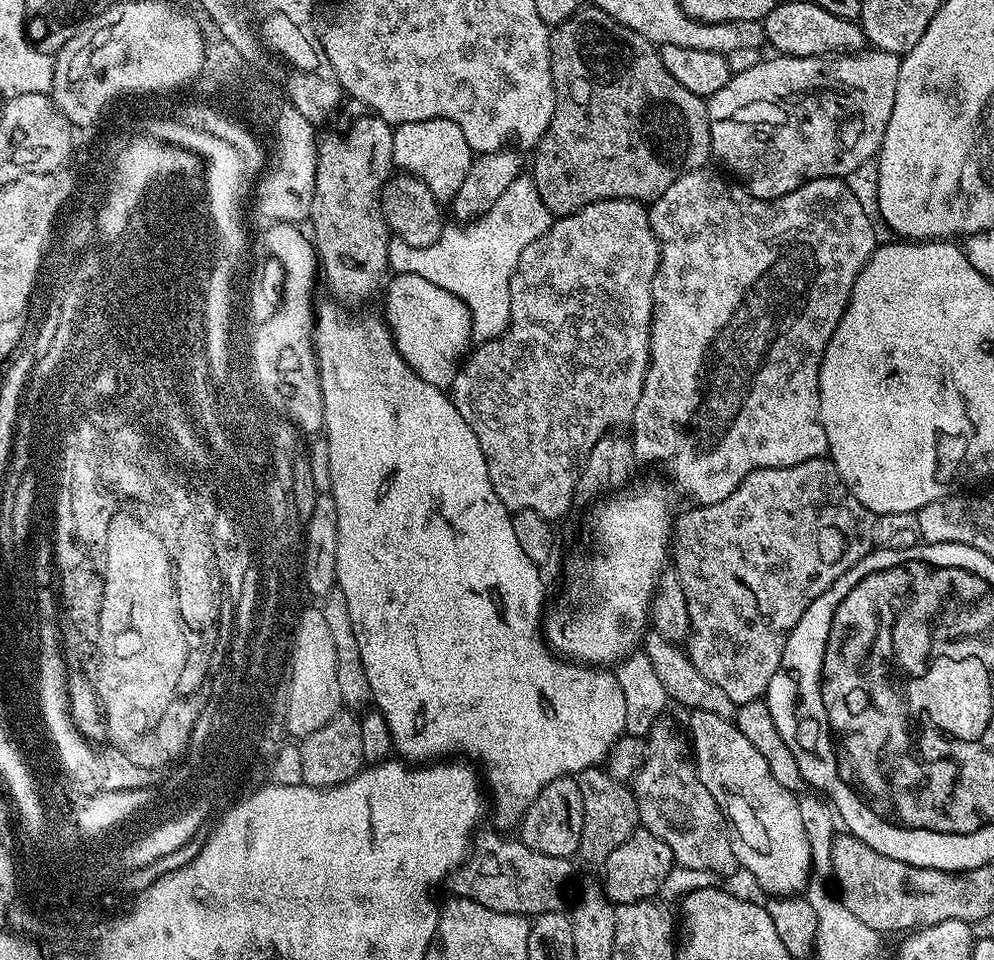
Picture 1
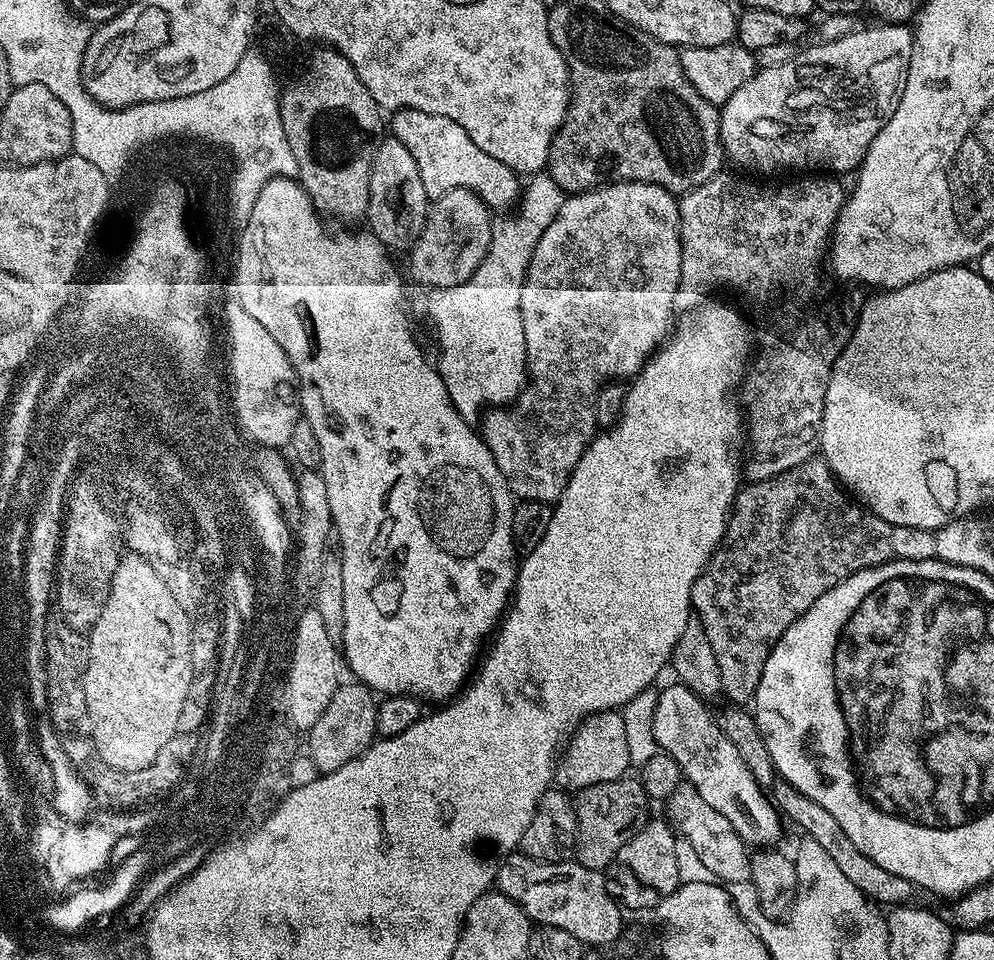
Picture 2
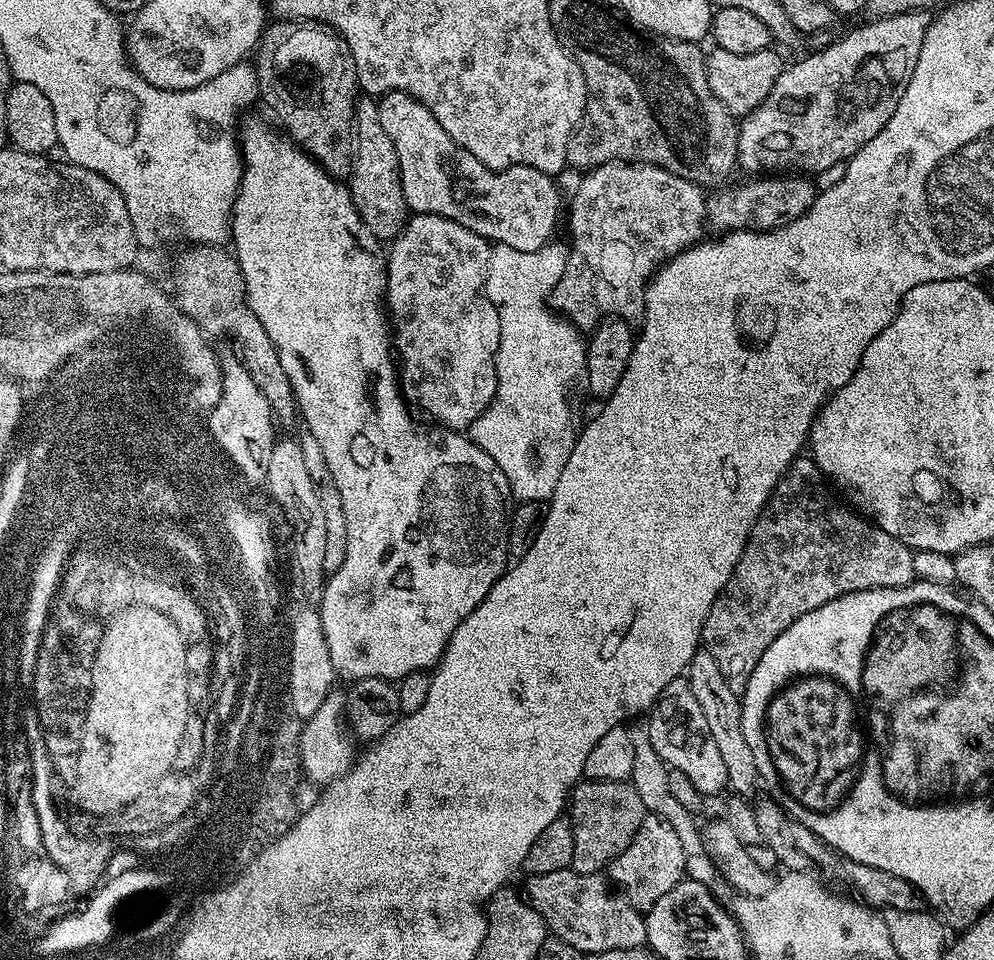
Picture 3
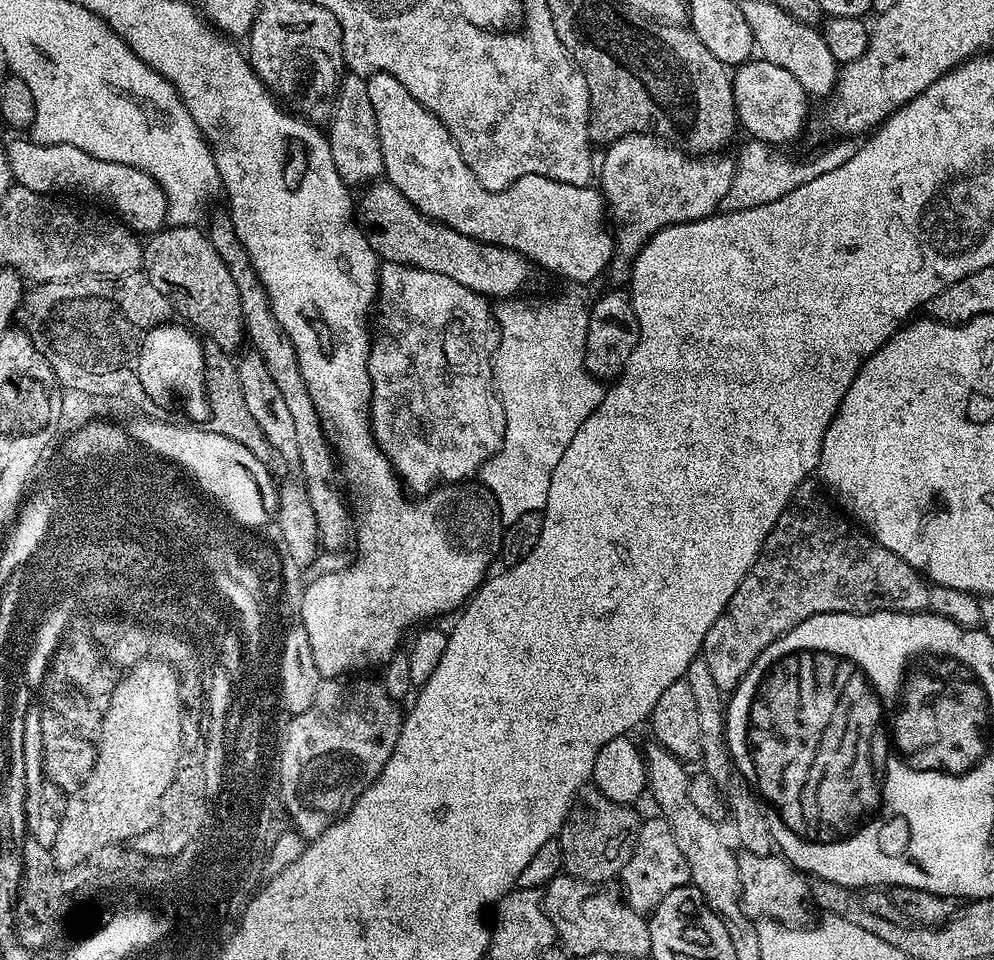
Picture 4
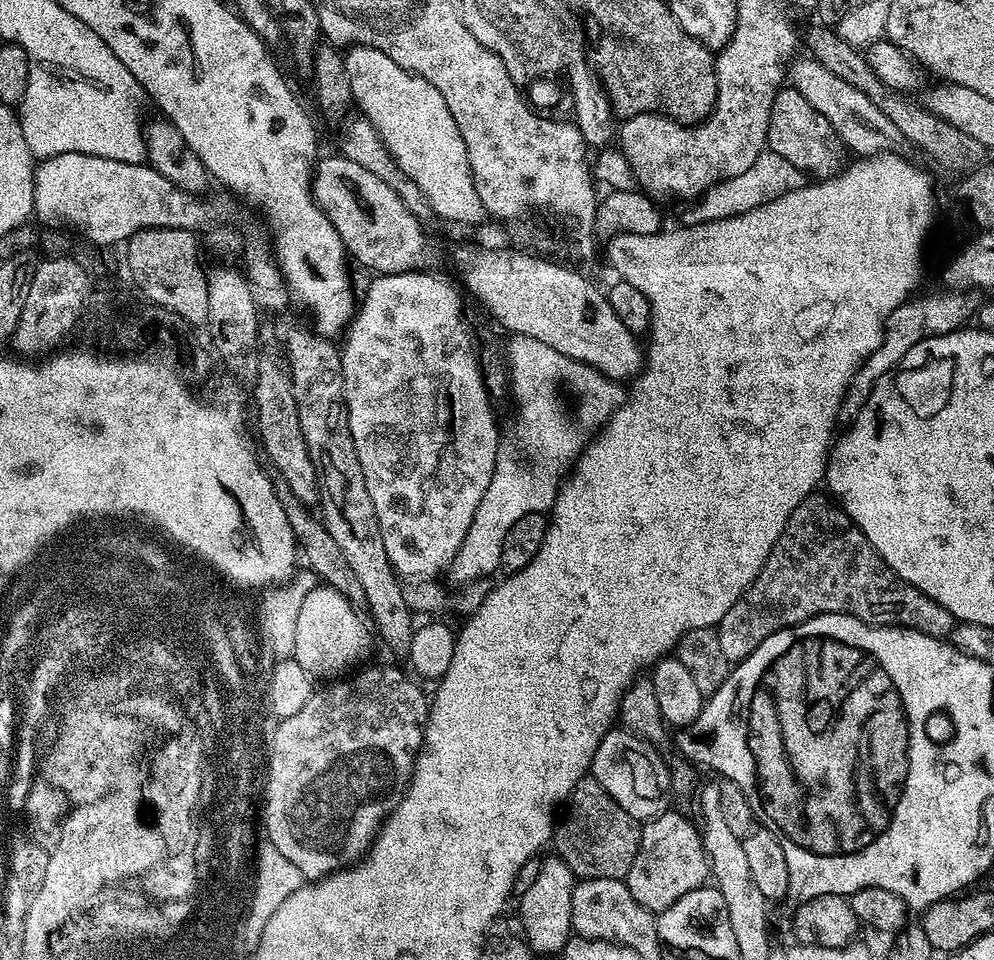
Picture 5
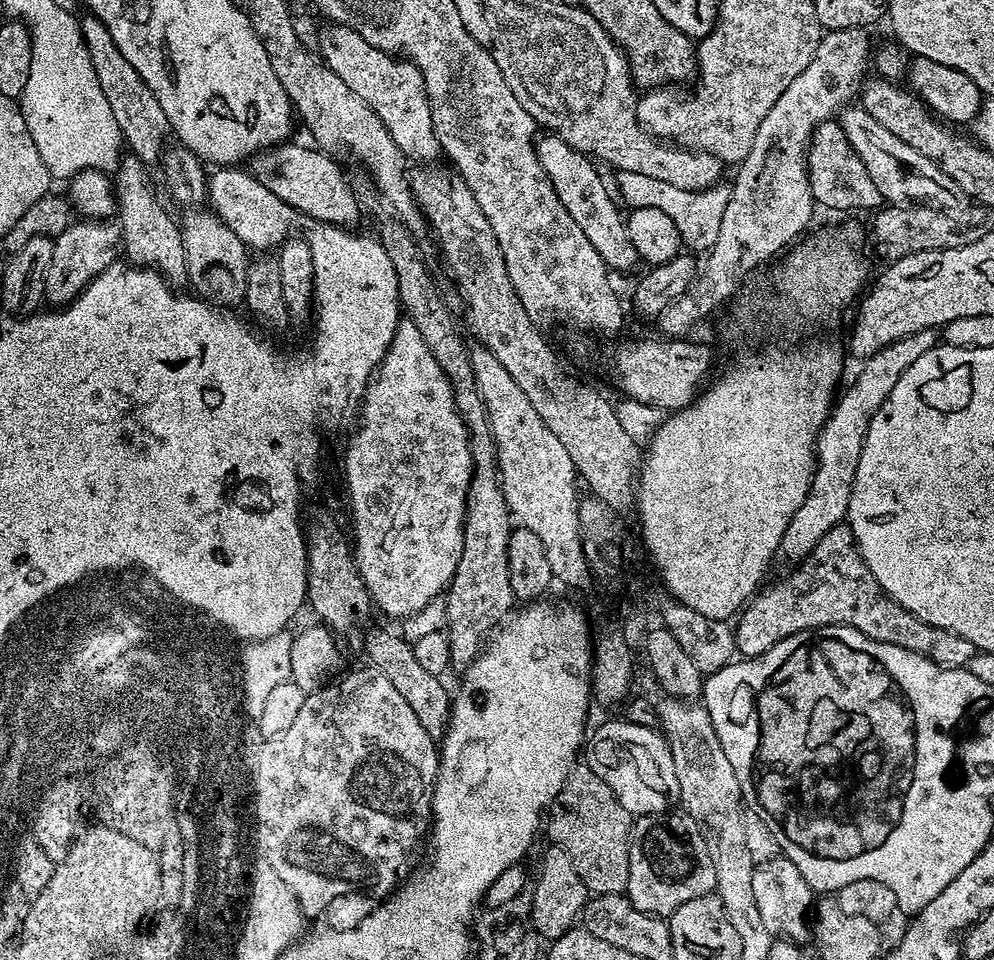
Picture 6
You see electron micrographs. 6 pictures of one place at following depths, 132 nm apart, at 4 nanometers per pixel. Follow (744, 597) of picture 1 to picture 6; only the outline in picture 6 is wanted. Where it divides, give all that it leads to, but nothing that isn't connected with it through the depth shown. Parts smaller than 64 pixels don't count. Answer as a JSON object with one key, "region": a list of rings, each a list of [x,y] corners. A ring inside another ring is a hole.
{"region":[[[847,523],[826,530],[826,534],[822,534],[822,538],[810,550],[808,556],[805,556],[793,568],[796,569],[789,576],[774,581],[769,588],[761,587],[739,613],[734,624],[734,631],[736,650],[741,657],[760,656],[763,652],[771,652],[772,647],[782,642],[782,638],[799,637],[809,632],[811,628],[825,628],[835,624],[857,628],[871,640],[890,642],[890,646],[902,646],[906,650],[914,650],[914,654],[922,654],[944,668],[965,667],[969,658],[975,656],[978,651],[966,638],[945,628],[930,626],[922,622],[922,618],[910,614],[910,610],[906,610],[898,601],[886,595],[882,586],[878,586],[878,578],[870,574],[870,566],[866,566],[862,554],[857,550],[856,539]]]}

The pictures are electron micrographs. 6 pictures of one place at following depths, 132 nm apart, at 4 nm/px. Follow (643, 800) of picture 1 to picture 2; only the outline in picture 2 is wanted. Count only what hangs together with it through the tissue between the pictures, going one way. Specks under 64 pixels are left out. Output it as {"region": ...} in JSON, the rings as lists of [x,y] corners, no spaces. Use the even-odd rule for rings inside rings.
{"region":[[[687,782],[681,783],[680,787],[668,796],[666,807],[666,816],[673,829],[684,837],[686,842],[690,842],[690,846],[694,846],[694,854],[702,858],[709,874],[728,886],[733,886],[736,882],[749,883],[751,858],[743,838],[737,834],[734,826],[730,826],[730,822],[726,822],[726,818],[722,818],[722,814],[718,814],[718,810],[714,810],[714,806],[706,803],[698,790],[694,790]]]}

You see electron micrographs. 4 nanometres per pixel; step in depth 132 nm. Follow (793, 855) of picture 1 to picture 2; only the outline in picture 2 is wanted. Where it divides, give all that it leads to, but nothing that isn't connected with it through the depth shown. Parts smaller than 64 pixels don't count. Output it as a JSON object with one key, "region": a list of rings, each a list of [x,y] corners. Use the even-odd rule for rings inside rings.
{"region":[[[672,682],[669,688],[660,688],[658,693],[653,730],[659,751],[669,755],[678,764],[683,779],[691,784],[694,790],[698,790],[698,794],[702,794],[706,803],[714,806],[714,810],[718,810],[718,814],[722,814],[722,818],[726,818],[730,826],[734,826],[734,830],[743,838],[745,845],[753,849],[767,849],[775,845],[777,843],[775,840],[780,836],[781,813],[770,799],[769,793],[756,781],[754,774],[750,774],[746,762],[742,762],[742,754],[738,754],[734,742],[730,742],[730,738],[722,734],[717,717],[711,716],[707,706],[704,705],[707,703],[701,697],[694,695],[685,684],[679,682]]]}

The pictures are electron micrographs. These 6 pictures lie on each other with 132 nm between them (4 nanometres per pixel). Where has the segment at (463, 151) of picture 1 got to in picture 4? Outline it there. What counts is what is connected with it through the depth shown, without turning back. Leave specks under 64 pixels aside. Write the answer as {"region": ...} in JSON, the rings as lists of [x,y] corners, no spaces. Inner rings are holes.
{"region":[[[374,72],[367,77],[367,81],[370,102],[374,105],[374,118],[378,122],[384,176],[422,215],[458,230],[458,234],[466,234],[475,240],[514,250],[528,257],[533,265],[541,264],[542,267],[549,268],[568,280],[577,280],[580,284],[598,279],[603,272],[605,275],[614,255],[614,236],[606,219],[604,194],[599,187],[570,186],[542,174],[526,174],[506,190],[486,190],[486,186],[482,186],[482,182],[474,178],[470,166],[466,166],[446,126],[433,112],[426,110],[426,106],[422,106],[422,102],[418,102],[418,98],[414,98],[414,94],[410,94],[410,90],[406,90],[406,86],[398,82],[398,78],[385,72]]]}

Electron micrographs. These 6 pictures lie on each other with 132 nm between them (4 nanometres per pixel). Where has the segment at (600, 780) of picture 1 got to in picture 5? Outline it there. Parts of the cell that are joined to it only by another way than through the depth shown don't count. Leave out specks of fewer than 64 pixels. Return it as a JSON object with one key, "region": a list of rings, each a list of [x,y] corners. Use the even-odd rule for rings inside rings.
{"region":[[[585,778],[574,786],[563,809],[562,819],[555,825],[554,852],[580,880],[624,880],[630,870],[630,862],[634,862],[634,854],[638,854],[641,827],[641,821],[626,814],[626,810],[622,810],[622,806],[606,794],[597,780]]]}

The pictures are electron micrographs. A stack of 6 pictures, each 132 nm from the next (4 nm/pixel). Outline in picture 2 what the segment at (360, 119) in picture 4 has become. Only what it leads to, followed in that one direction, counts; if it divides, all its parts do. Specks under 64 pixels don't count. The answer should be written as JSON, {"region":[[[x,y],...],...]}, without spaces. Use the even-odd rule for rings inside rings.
{"region":[[[385,138],[379,141],[376,145],[376,157],[370,170],[367,227],[384,243],[385,248],[408,250],[416,243],[416,239],[426,226],[429,207],[430,197],[426,186],[422,186],[422,174],[418,174],[418,162],[414,162],[414,154],[410,154],[410,150],[406,150],[406,146],[402,146],[402,142],[398,142],[394,138]]]}

